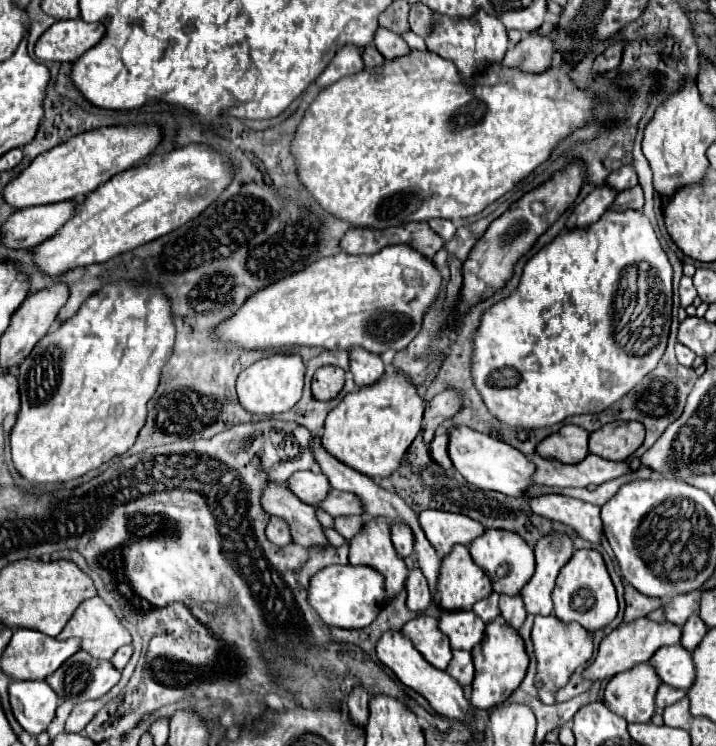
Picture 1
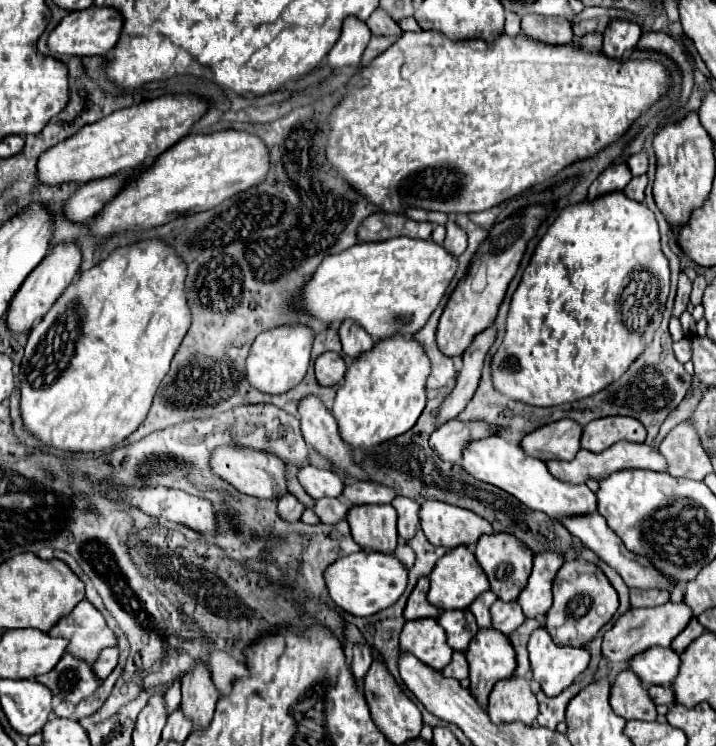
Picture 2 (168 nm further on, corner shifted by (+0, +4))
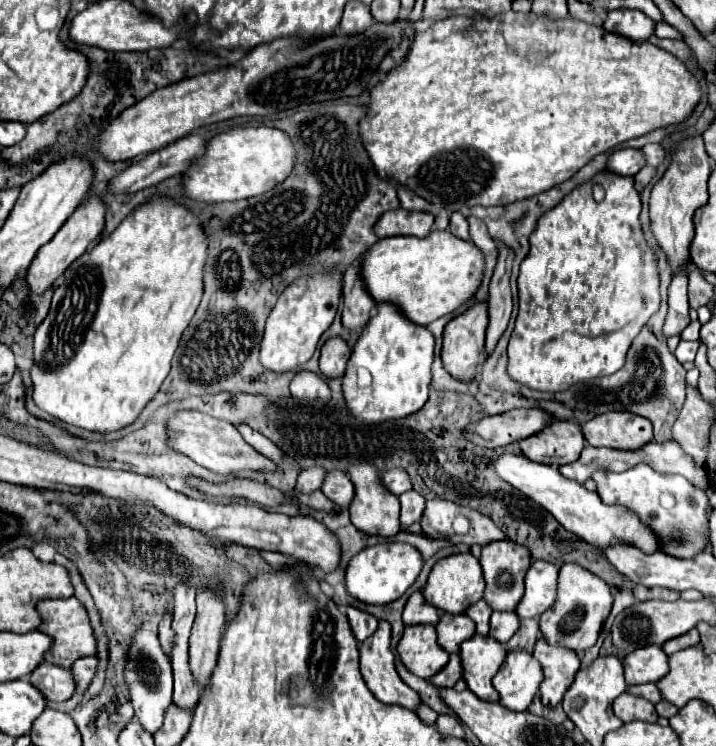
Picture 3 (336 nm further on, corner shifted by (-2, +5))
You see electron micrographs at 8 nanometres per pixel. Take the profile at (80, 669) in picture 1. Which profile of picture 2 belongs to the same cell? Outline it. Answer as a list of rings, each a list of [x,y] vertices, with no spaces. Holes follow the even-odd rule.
[[[64,653],[58,665],[50,673],[40,675],[36,681],[44,683],[54,695],[74,705],[80,699],[90,697],[100,685],[100,679],[94,677],[92,663],[86,663],[70,653]]]

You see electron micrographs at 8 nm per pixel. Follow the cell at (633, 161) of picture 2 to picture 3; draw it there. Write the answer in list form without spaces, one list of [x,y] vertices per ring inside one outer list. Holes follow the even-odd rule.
[[[646,144],[642,150],[644,150],[646,158],[648,158],[648,164],[654,166],[654,168],[664,160],[664,148],[660,144]]]

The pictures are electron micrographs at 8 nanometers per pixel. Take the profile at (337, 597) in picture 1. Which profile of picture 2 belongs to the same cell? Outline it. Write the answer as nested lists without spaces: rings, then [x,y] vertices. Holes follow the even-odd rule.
[[[358,551],[334,561],[326,569],[324,579],[330,599],[342,611],[356,617],[368,617],[398,601],[398,597],[406,589],[408,571],[394,555],[380,555],[376,551]]]

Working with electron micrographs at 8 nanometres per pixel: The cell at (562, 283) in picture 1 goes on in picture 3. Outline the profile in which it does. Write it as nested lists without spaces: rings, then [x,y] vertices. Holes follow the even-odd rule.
[[[608,170],[598,172],[592,182],[580,184],[576,186],[570,194],[566,194],[554,208],[550,208],[548,212],[544,212],[540,216],[540,222],[536,222],[536,230],[532,232],[530,238],[530,252],[524,258],[524,262],[520,264],[520,276],[518,276],[518,290],[520,290],[520,310],[518,310],[518,318],[516,318],[516,326],[514,332],[510,336],[510,344],[508,344],[508,374],[532,388],[532,390],[546,390],[546,392],[558,392],[558,390],[566,390],[568,386],[576,384],[576,382],[584,382],[584,380],[592,380],[598,376],[610,376],[616,370],[620,370],[624,366],[624,358],[628,352],[628,346],[632,344],[632,340],[636,338],[636,334],[640,332],[640,328],[650,320],[650,316],[658,310],[660,306],[660,280],[658,280],[658,272],[656,272],[656,256],[654,252],[648,248],[642,230],[640,230],[640,196],[634,188],[634,178],[632,176],[618,176],[612,174]],[[592,184],[600,184],[606,190],[606,196],[602,202],[596,202],[592,198]]]

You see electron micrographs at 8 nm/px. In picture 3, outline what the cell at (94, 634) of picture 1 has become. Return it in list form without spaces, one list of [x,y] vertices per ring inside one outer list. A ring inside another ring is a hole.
[[[74,596],[64,598],[64,600],[40,600],[36,604],[36,610],[38,610],[40,618],[42,618],[38,630],[52,638],[52,646],[50,646],[48,654],[44,656],[46,662],[70,668],[74,660],[96,654],[96,640],[94,640],[94,634],[92,634],[88,614],[86,614],[84,606]]]

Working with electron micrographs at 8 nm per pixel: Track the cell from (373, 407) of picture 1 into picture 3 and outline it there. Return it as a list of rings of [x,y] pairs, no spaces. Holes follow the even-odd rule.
[[[382,302],[380,306],[376,306],[376,312],[368,320],[368,326],[364,326],[364,330],[360,332],[352,348],[352,356],[348,360],[346,374],[342,378],[344,398],[346,398],[346,406],[350,414],[354,414],[358,420],[366,424],[374,424],[374,422],[384,422],[392,418],[404,418],[420,410],[420,406],[424,406],[424,402],[428,400],[432,356],[434,356],[434,336],[426,326],[416,326],[414,322],[408,322],[408,318],[404,318],[404,314],[400,314],[400,310],[396,310],[394,306],[388,306],[388,302]],[[360,370],[370,372],[372,376],[370,384],[362,386],[358,382]]]

